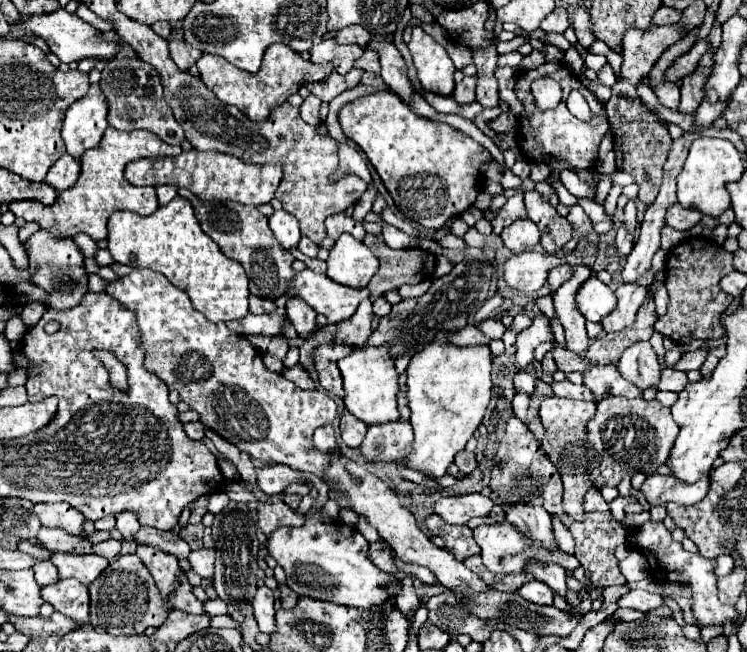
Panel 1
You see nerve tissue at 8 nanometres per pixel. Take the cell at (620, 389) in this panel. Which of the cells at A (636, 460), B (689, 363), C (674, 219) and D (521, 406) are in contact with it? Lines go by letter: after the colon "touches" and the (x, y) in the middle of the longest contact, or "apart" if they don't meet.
A: touches (618, 396)
B: apart
C: apart
D: apart

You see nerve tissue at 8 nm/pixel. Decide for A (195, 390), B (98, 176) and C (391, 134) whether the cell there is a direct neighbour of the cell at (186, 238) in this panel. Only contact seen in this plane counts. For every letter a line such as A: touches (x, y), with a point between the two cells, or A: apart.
A: touches (183, 291)
B: touches (127, 211)
C: apart

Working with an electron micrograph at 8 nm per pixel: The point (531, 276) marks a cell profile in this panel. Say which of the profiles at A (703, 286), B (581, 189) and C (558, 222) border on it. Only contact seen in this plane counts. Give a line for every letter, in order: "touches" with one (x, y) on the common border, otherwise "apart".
A: apart
B: apart
C: touches (552, 252)

